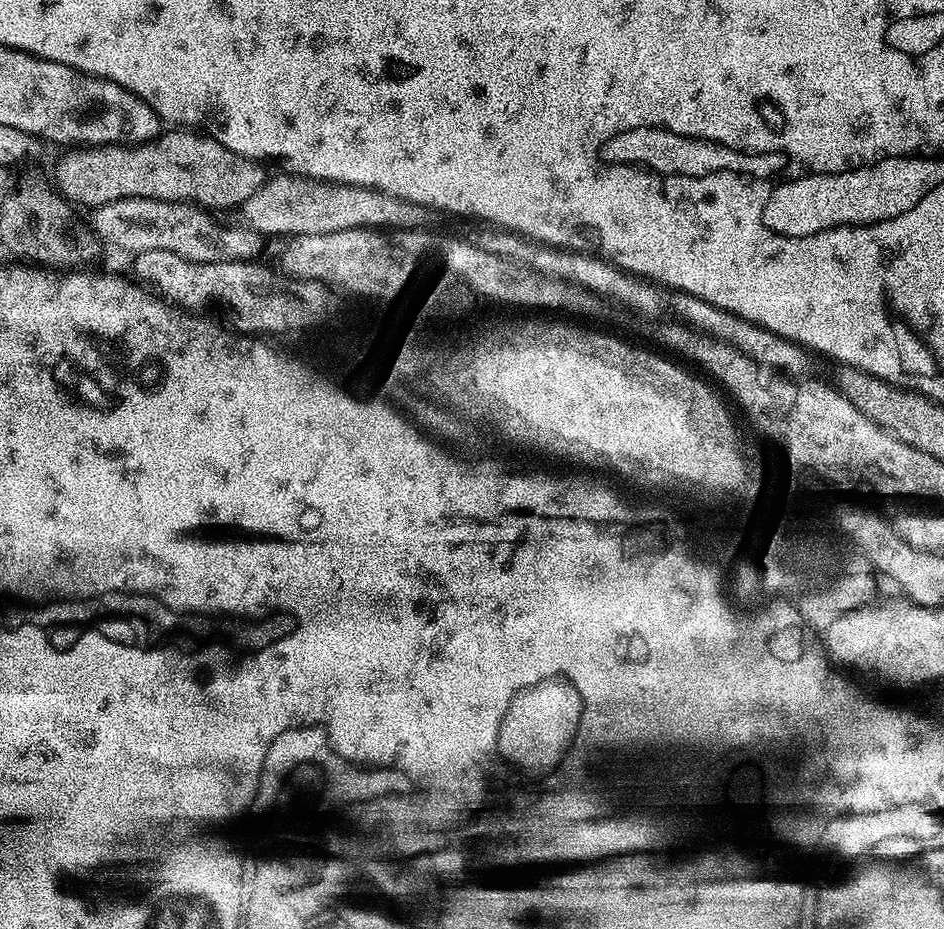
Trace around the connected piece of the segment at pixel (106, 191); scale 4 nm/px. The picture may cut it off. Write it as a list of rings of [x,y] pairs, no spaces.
[[[168,130],[152,143],[133,148],[80,146],[65,152],[68,153],[56,168],[56,180],[60,183],[58,192],[73,205],[85,204],[89,210],[130,198],[190,204],[197,209],[236,210],[250,198],[250,194],[259,190],[266,179],[266,173],[257,161],[227,152],[211,136],[192,130]]]

